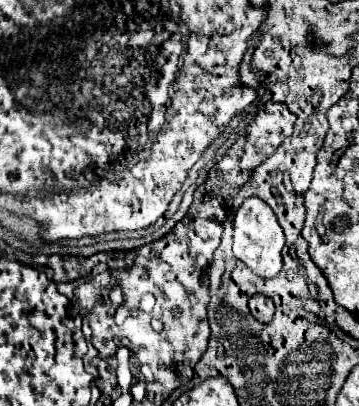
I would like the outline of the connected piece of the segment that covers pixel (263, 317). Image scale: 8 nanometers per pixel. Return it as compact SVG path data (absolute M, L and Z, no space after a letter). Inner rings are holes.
M262 294L262 298L256 298L256 304L250 304L250 312L258 322L270 322L274 316L274 302Z

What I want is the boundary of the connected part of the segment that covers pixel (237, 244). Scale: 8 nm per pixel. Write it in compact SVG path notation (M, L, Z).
M246 198L234 214L234 256L242 260L258 276L276 276L282 270L282 246L284 232L272 212L272 208L260 198Z

